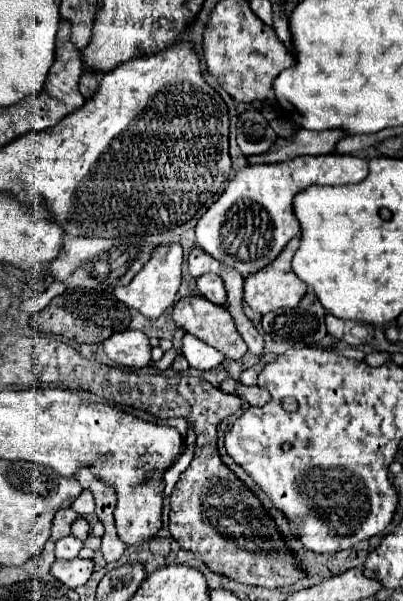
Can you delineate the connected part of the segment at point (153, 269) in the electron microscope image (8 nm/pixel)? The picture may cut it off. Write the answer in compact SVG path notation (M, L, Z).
M178 243L156 247L152 253L152 259L144 265L144 269L124 287L116 287L114 296L118 301L122 301L126 307L132 307L140 311L148 319L160 317L176 299L178 287L180 287L180 265L182 265L182 247Z

